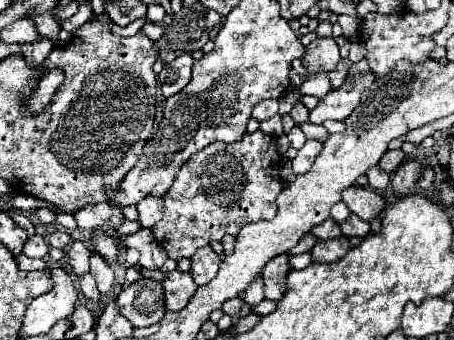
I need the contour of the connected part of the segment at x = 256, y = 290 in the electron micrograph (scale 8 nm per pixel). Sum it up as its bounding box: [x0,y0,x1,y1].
[243,276,263,306]

